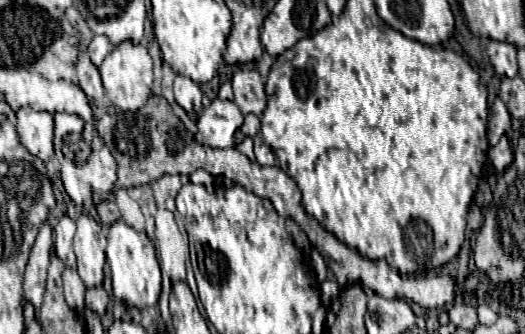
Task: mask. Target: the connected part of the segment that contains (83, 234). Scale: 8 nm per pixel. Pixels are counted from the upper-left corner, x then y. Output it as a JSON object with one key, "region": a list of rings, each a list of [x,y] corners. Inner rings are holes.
{"region":[[[77,218],[77,234],[74,237],[74,252],[77,254],[77,268],[79,276],[83,278],[85,286],[99,286],[103,282],[103,268],[105,268],[105,248],[101,240],[101,226],[89,218]]]}

